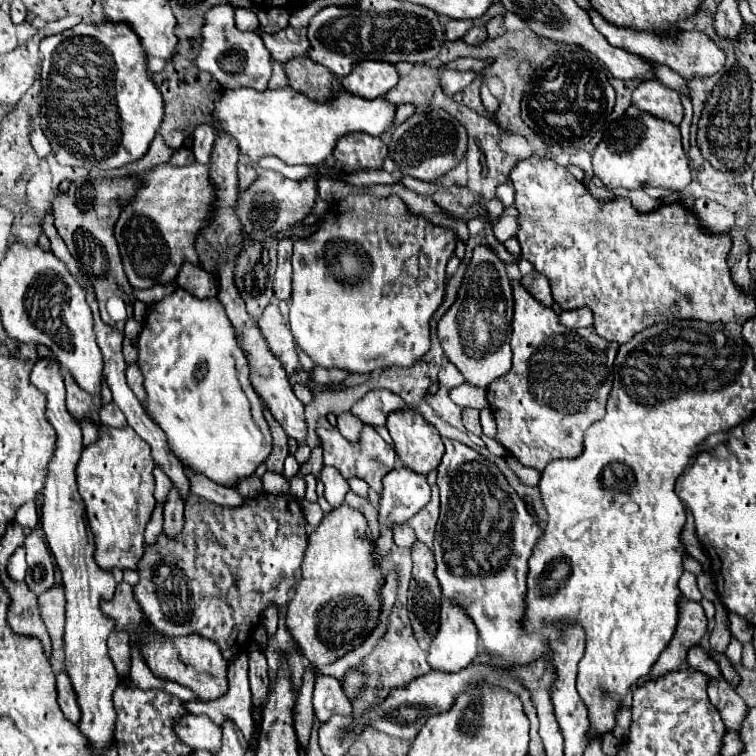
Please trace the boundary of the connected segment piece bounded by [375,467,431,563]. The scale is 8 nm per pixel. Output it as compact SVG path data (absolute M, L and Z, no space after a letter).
M399 467L393 469L385 479L383 479L383 493L381 493L381 505L379 505L379 523L381 523L381 537L375 541L377 547L377 559L379 563L383 561L383 557L391 551L393 547L393 537L391 537L391 529L397 523L405 523L409 521L409 517L413 517L417 511L421 511L425 507L425 503L431 499L431 487L427 483L427 477L421 473L415 473L407 467Z

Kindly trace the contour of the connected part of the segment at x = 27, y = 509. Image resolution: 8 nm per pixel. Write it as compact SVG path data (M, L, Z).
M27 501L25 505L21 505L21 509L17 509L15 521L25 527L25 529L35 529L39 525L39 515L37 515L37 507L33 501Z

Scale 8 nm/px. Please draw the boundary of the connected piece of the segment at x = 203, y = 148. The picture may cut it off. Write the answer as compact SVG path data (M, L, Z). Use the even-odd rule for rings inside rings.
M201 123L193 129L193 153L199 163L209 163L211 149L215 143L215 129L209 123Z

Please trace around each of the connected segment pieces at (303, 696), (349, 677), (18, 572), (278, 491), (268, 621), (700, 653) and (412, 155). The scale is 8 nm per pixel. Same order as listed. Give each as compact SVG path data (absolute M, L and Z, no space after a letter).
M307 669L305 677L303 677L303 685L299 689L297 705L295 705L295 731L297 731L301 749L309 747L309 733L311 733L313 719L315 719L315 711L313 711L313 703L311 703L313 685L315 685L315 669Z
M349 669L347 675L345 675L345 679L343 679L343 689L345 689L347 697L349 697L349 699L355 699L355 697L359 695L361 685L363 685L361 673L359 673L357 669Z
M17 549L11 559L9 559L9 577L15 577L17 581L23 581L25 577L25 569L27 569L27 563L25 563L25 549Z
M267 471L263 477L263 489L271 495L289 495L289 481L281 473Z
M269 605L269 607L263 611L263 619L261 619L261 623L265 625L269 637L275 635L275 631L277 631L277 619L279 619L277 607L275 607L275 605Z
M695 645L693 649L689 649L687 653L687 665L701 671L703 675L707 675L709 679L719 679L721 671L719 671L719 663L699 645Z
M443 109L413 113L409 119L405 119L391 131L389 157L403 175L415 177L419 181L427 183L437 181L441 175L445 175L459 163L465 151L467 151L465 127Z

